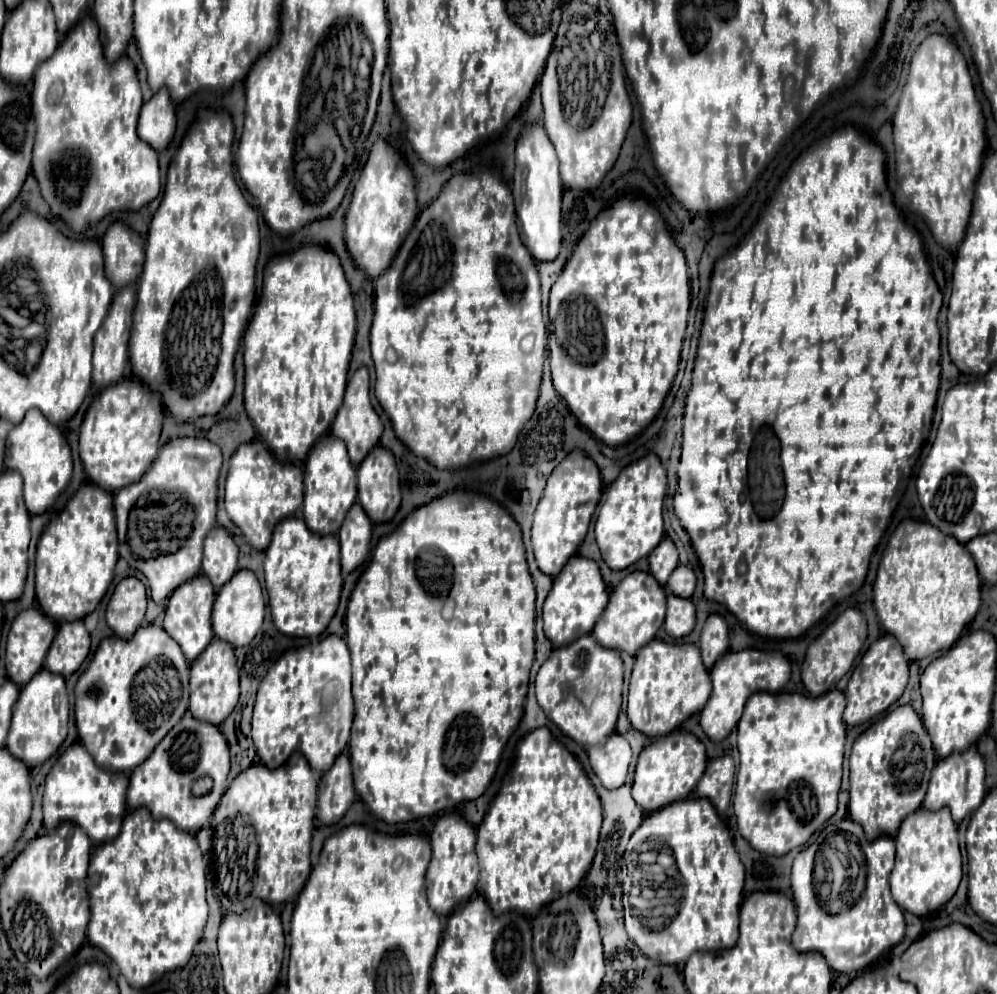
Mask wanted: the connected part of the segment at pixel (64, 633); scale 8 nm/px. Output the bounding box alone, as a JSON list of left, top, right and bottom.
[44,621,90,677]

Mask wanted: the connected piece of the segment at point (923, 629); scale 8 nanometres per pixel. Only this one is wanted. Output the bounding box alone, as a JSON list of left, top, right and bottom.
[874,521,980,661]

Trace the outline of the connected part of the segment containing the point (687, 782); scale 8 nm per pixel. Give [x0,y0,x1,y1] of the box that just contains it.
[632,731,708,813]

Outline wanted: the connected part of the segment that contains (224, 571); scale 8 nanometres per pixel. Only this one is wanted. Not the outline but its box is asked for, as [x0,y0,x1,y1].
[202,527,238,591]

